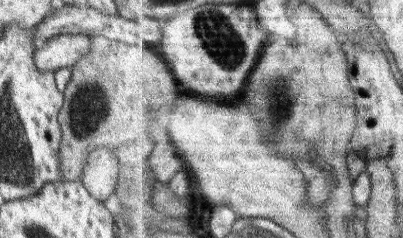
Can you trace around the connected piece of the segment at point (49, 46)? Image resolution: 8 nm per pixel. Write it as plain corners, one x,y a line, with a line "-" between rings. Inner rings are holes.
60,34
39,44
34,51
38,71
56,71
72,67
80,57
89,53
90,34

